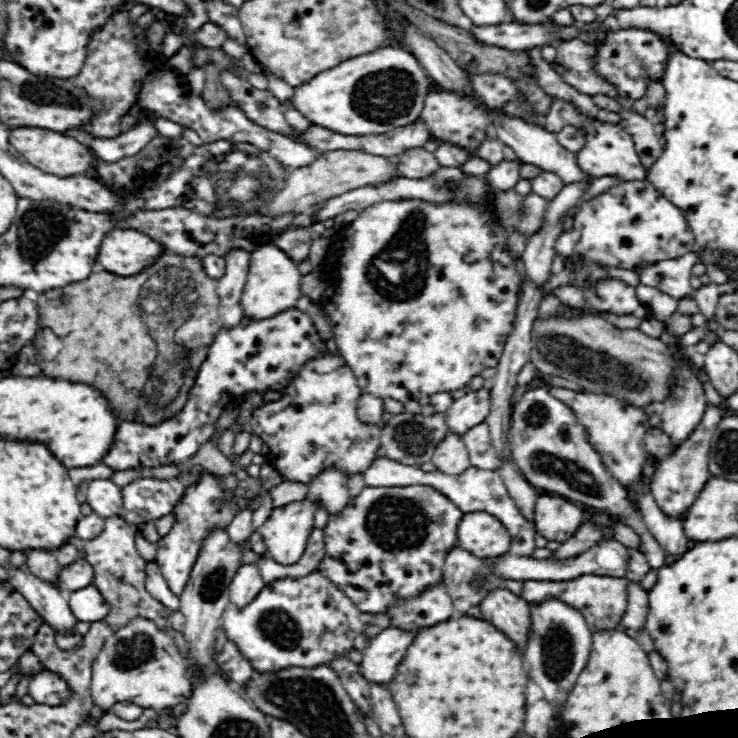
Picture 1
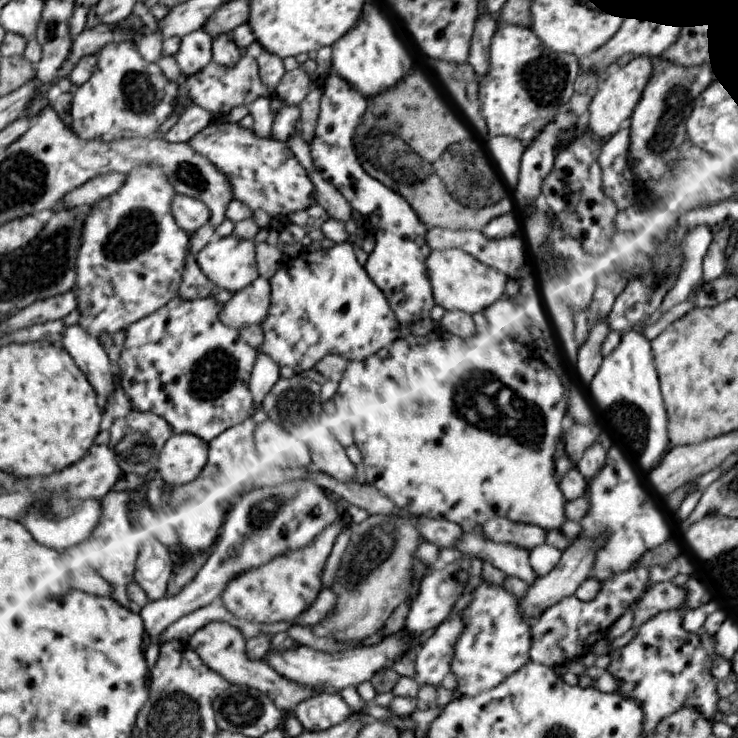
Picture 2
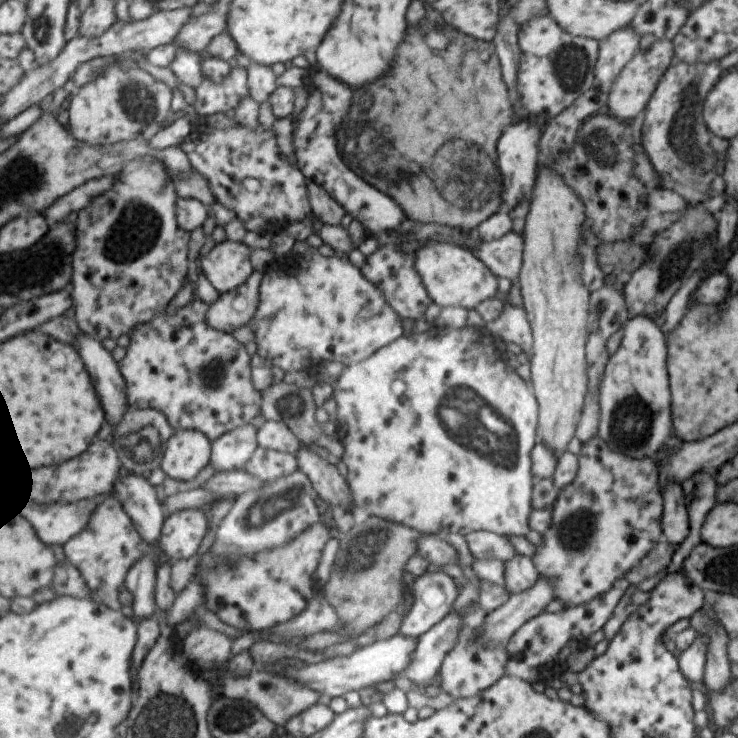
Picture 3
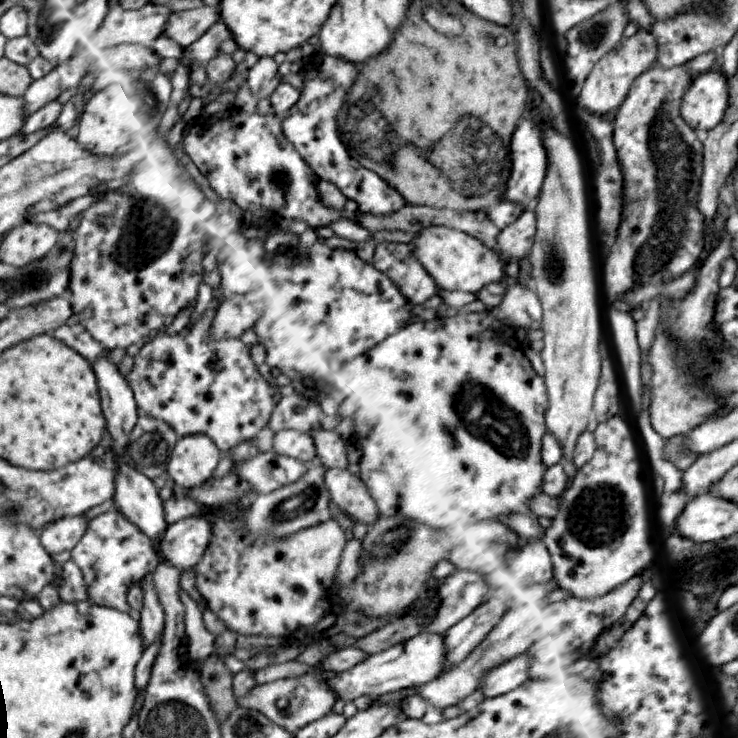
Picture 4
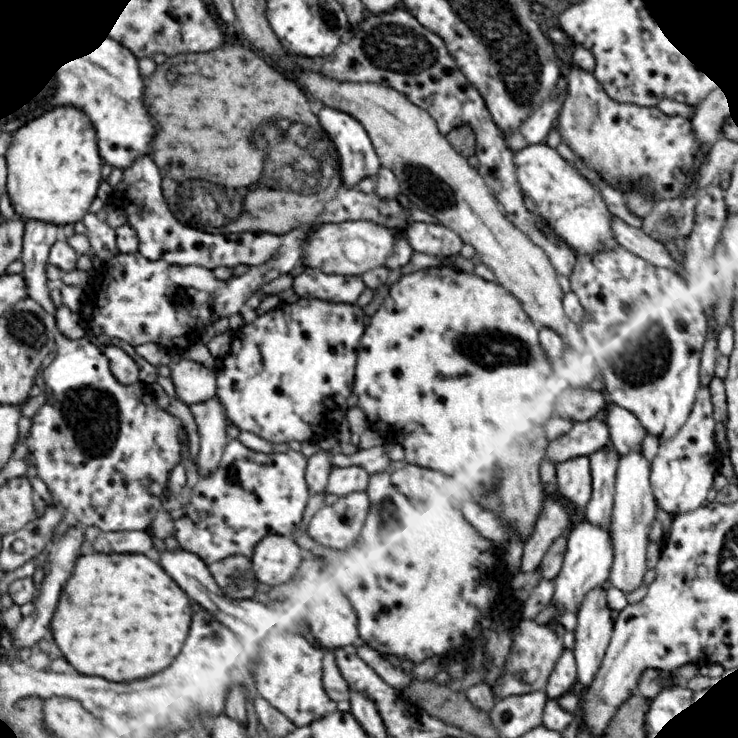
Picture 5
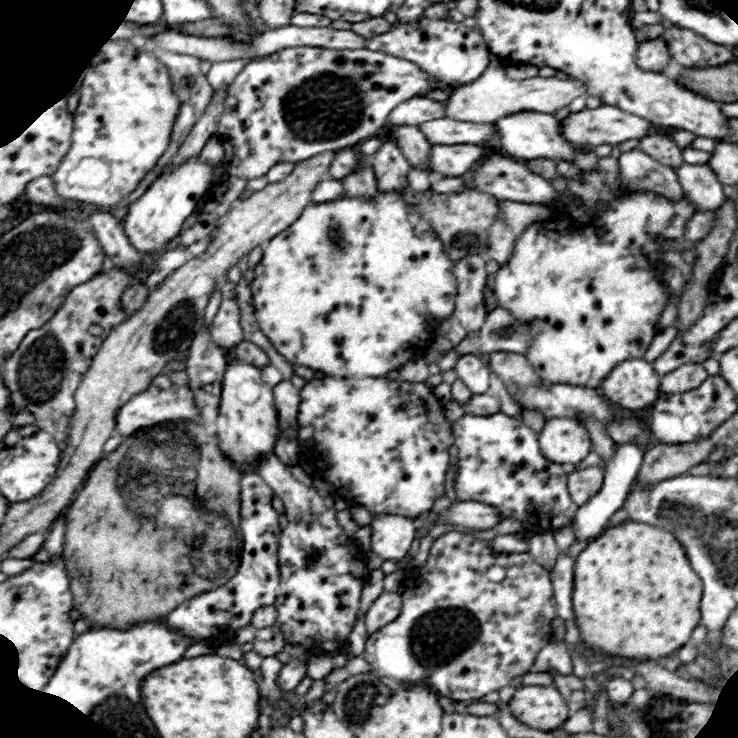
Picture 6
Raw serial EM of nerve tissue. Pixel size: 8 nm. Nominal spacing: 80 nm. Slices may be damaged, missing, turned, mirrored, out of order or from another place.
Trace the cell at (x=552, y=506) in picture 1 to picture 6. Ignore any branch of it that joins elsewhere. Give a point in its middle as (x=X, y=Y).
(x=631, y=384)

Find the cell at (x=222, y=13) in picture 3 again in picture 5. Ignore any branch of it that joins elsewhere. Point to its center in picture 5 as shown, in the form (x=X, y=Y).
(x=6, y=246)

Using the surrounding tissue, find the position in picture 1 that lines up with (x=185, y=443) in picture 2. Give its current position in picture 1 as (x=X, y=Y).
(x=468, y=535)

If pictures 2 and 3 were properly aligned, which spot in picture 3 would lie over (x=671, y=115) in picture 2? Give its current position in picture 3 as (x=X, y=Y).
(x=689, y=104)

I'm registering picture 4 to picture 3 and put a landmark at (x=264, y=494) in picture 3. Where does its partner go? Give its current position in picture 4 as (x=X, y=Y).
(x=275, y=500)

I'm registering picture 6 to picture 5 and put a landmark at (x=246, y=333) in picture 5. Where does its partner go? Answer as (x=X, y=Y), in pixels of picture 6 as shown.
(x=341, y=490)

